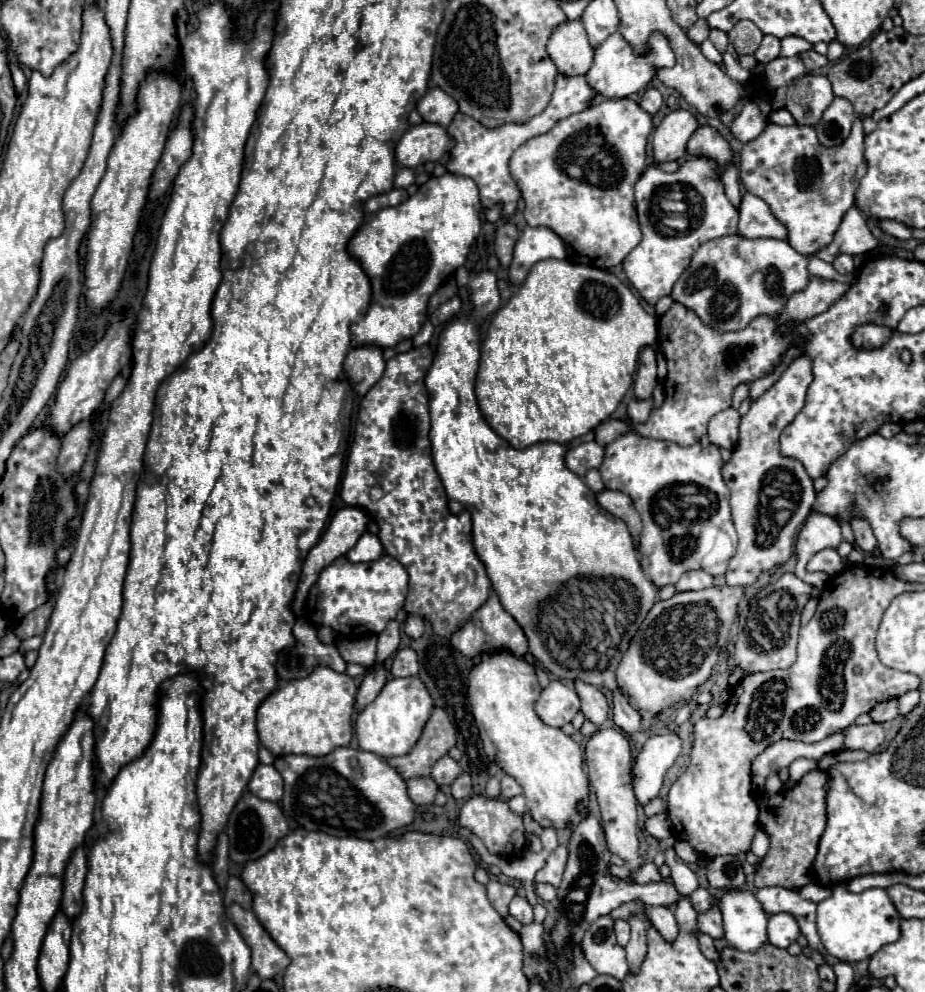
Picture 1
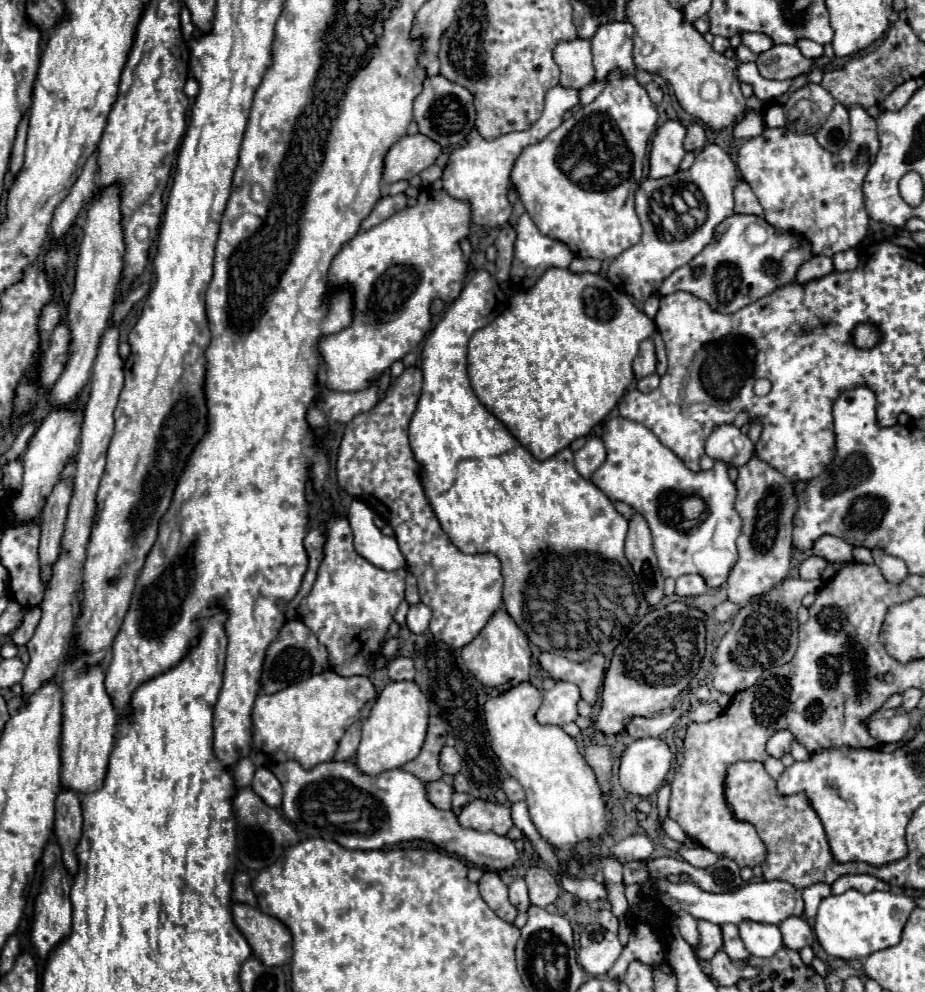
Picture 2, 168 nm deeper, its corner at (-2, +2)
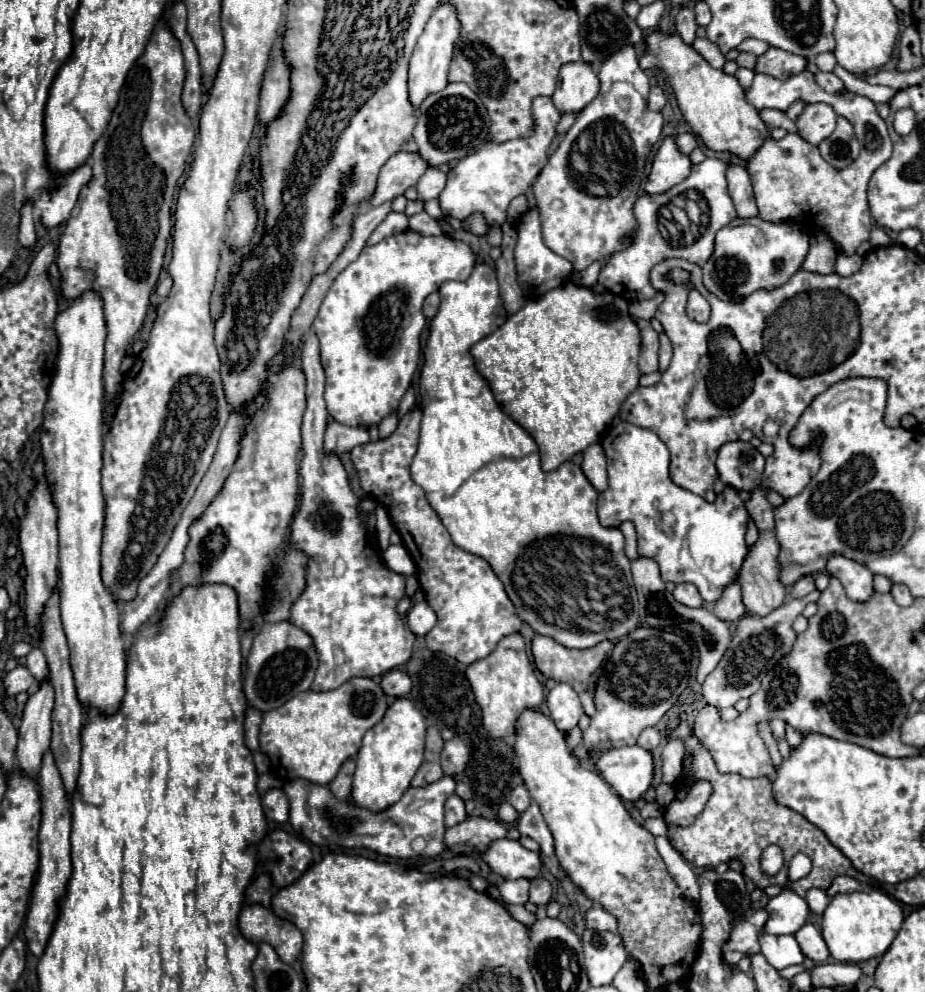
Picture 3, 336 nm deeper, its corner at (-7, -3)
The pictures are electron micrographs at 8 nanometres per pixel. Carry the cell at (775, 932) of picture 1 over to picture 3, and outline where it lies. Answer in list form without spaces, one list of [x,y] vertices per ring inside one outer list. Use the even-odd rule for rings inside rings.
[[[813,923],[803,925],[803,927],[795,933],[795,939],[797,939],[801,951],[803,951],[809,959],[813,959],[815,963],[823,963],[823,961],[829,957],[829,949],[827,949],[827,945],[825,945],[819,929],[817,929]]]

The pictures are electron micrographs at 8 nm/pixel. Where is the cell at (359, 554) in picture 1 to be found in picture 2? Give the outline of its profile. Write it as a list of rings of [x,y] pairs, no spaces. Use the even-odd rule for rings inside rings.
[[[362,500],[352,502],[348,522],[354,532],[354,550],[382,570],[396,570],[404,566],[396,538],[384,536],[372,518],[374,512]]]

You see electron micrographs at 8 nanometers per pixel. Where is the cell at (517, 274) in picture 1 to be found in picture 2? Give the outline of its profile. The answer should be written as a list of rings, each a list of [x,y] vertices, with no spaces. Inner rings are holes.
[[[522,214],[516,226],[518,238],[514,244],[512,282],[522,290],[530,288],[546,268],[568,268],[574,254],[564,242],[540,234],[528,214]]]

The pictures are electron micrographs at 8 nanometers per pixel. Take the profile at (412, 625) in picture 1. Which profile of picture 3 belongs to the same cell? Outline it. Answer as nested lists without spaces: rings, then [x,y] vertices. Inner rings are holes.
[[[425,601],[413,603],[413,607],[407,611],[407,625],[415,635],[427,635],[433,629],[435,621],[437,615]]]

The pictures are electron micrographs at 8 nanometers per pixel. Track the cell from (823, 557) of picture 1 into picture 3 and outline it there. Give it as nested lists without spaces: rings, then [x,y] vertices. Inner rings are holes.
[[[811,575],[799,579],[795,585],[793,585],[793,591],[791,591],[791,599],[799,599],[799,597],[805,597],[807,593],[811,593],[815,589],[815,581]]]

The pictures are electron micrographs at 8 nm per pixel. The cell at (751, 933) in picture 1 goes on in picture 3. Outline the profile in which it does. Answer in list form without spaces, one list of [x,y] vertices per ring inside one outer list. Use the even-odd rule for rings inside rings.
[[[763,935],[761,953],[775,969],[787,969],[793,965],[805,965],[807,957],[803,955],[799,943],[793,935]]]

